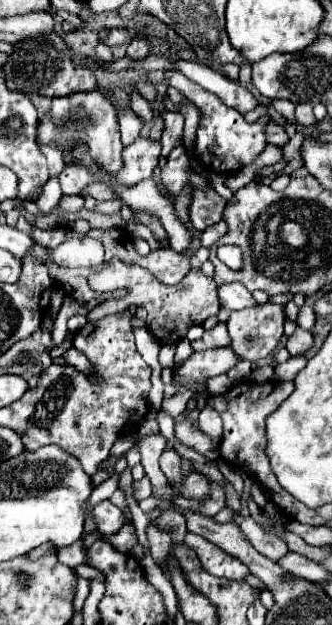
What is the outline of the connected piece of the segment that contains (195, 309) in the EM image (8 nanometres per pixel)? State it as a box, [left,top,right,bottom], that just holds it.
[87,260,219,342]

